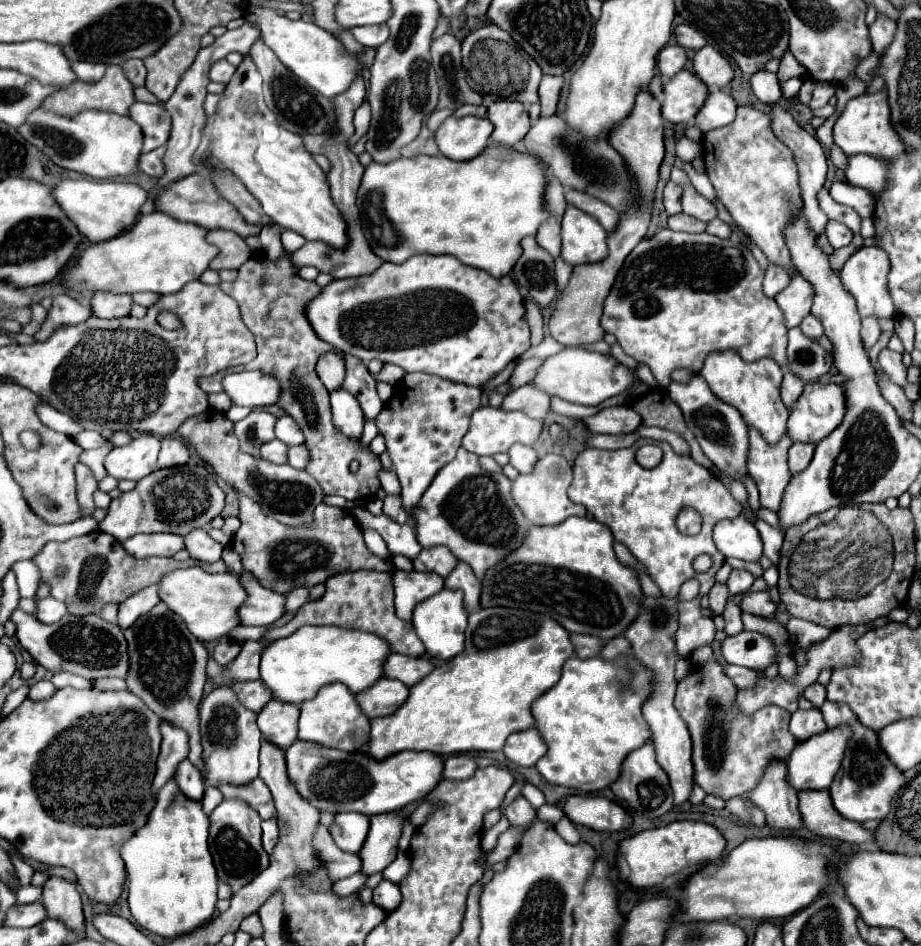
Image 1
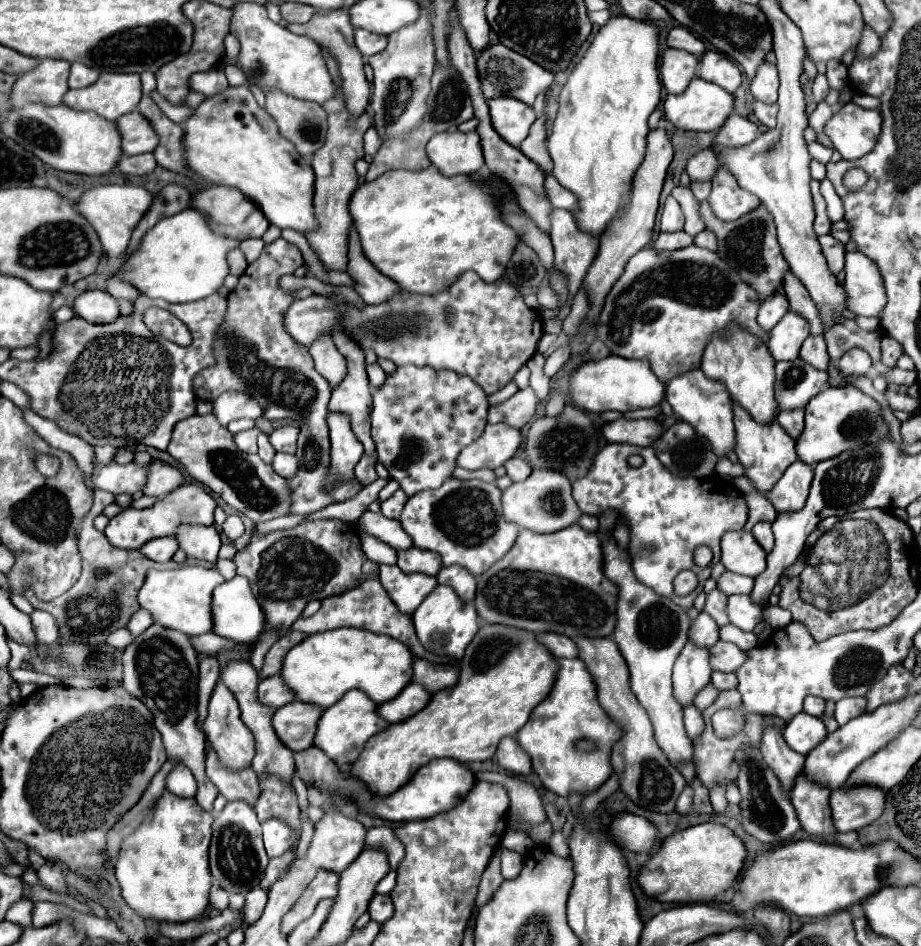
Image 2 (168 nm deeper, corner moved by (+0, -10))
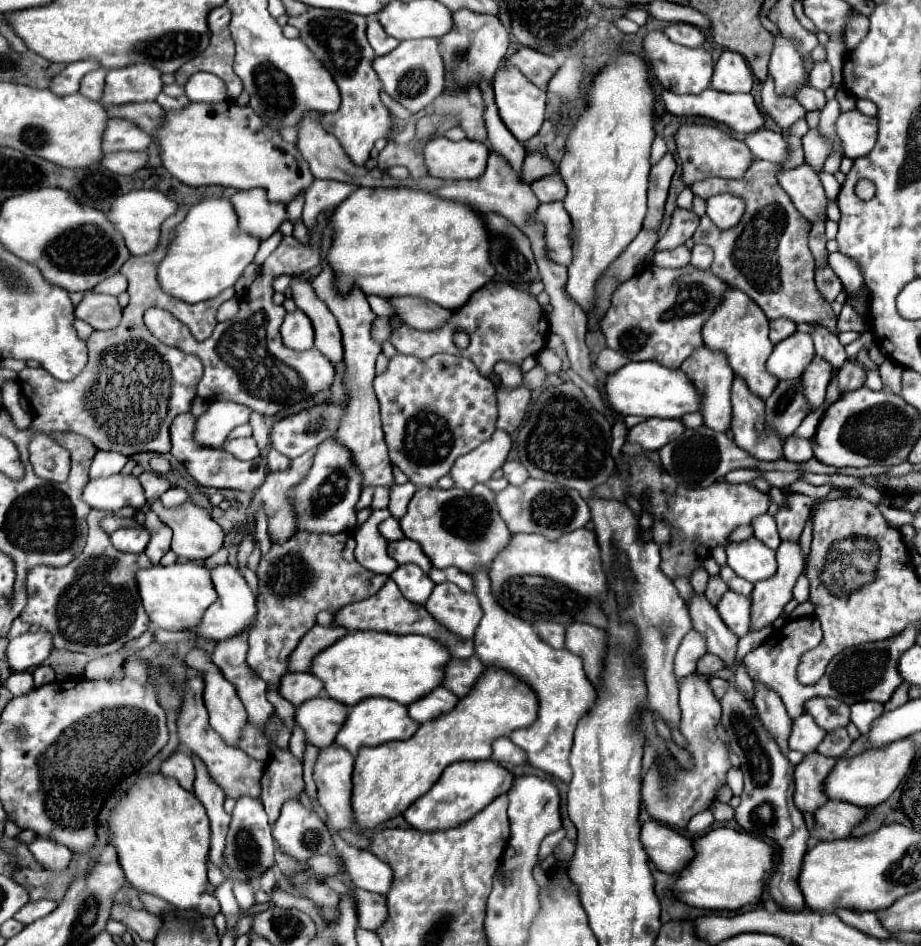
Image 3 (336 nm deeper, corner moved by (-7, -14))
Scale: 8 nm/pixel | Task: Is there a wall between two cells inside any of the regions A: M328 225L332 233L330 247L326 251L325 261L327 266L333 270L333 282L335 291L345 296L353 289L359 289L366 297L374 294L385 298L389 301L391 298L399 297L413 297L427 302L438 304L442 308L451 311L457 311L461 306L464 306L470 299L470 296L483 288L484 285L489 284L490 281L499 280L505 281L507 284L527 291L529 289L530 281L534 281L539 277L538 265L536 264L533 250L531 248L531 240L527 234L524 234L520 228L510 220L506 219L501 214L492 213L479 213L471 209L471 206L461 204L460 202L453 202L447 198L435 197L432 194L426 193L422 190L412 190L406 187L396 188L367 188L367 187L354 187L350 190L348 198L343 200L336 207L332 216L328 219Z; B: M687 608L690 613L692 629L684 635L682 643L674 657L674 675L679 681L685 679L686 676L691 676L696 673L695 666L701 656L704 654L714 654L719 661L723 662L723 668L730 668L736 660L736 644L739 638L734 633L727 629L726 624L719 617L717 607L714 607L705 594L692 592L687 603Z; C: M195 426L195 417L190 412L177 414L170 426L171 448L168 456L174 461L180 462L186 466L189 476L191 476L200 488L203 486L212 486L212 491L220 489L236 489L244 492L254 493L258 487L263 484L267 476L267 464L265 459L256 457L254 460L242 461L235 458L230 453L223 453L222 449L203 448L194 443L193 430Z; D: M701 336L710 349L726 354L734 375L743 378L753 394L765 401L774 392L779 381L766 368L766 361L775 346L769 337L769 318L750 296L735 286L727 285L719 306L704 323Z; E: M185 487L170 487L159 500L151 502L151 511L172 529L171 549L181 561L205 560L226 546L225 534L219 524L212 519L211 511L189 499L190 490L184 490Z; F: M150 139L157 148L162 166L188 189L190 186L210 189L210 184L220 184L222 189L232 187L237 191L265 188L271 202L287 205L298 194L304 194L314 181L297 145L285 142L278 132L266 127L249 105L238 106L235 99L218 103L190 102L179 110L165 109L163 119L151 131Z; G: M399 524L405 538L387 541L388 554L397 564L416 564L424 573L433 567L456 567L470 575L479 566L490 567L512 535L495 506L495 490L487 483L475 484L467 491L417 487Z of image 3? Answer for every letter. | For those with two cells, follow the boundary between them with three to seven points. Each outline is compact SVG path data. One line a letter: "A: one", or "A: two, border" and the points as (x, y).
A: two, border (479, 213), (483, 228), (486, 231), (489, 261), (493, 267), (496, 279)
B: two, border (692, 629), (695, 629), (702, 636), (705, 642), (706, 653)
C: one
D: one
E: two, border (188, 499), (174, 507), (166, 507), (160, 500)
F: one
G: two, border (405, 537), (413, 539), (420, 546), (432, 567)

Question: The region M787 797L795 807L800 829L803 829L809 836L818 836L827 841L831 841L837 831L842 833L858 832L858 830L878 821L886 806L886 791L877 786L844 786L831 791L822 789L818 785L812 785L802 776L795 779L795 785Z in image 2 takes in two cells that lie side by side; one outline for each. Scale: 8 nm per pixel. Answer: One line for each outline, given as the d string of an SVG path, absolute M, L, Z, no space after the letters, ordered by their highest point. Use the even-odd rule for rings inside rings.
M800 776L795 779L795 785L787 796L795 807L800 829L809 836L818 836L827 841L831 841L838 831L832 820L830 795L831 790L812 785Z
M872 785L844 786L832 790L830 809L838 832L861 830L883 815L886 791Z

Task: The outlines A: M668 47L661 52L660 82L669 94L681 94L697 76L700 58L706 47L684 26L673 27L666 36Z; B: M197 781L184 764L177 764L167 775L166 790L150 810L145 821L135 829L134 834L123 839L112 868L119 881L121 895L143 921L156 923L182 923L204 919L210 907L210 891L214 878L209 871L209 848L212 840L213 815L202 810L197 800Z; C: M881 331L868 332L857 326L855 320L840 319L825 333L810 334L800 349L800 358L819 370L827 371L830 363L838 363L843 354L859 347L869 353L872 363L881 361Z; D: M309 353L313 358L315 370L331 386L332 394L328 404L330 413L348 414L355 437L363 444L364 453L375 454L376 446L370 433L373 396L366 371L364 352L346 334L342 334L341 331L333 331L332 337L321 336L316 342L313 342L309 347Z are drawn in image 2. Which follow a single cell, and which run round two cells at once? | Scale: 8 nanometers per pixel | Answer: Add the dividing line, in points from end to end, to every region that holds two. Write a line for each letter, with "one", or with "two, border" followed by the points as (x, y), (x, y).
A: two, border (668, 47), (672, 46), (676, 49), (683, 49), (699, 59)
B: two, border (166, 790), (181, 797), (193, 799)
C: two, border (825, 333), (826, 350), (831, 361)
D: two, border (332, 337), (335, 349), (345, 360), (346, 366), (344, 377), (332, 389)

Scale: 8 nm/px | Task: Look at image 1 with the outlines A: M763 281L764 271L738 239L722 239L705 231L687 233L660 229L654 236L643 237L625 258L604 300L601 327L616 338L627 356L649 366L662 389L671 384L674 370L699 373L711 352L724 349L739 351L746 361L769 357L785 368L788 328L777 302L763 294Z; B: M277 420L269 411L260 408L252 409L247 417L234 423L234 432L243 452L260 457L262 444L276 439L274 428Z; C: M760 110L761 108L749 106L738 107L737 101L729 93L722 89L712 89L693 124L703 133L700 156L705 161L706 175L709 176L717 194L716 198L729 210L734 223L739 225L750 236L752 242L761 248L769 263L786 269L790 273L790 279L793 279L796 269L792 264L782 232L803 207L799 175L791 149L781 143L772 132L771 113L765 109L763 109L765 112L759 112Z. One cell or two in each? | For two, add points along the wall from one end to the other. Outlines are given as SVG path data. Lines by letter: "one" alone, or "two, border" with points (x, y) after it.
A: one
B: one
C: two, border (738, 107), (733, 121), (703, 133)

